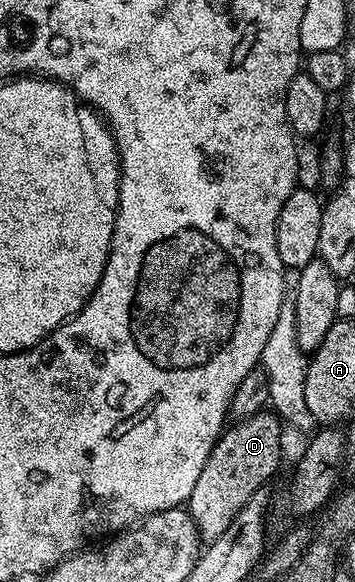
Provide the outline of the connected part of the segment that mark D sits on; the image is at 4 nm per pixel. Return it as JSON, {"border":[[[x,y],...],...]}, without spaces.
{"border":[[[263,410],[237,421],[234,426],[227,427],[216,442],[188,501],[188,511],[194,525],[198,527],[198,535],[206,542],[221,539],[243,506],[257,492],[263,491],[266,485],[262,484],[269,482],[270,475],[277,470],[282,460],[284,424],[273,411]]]}

